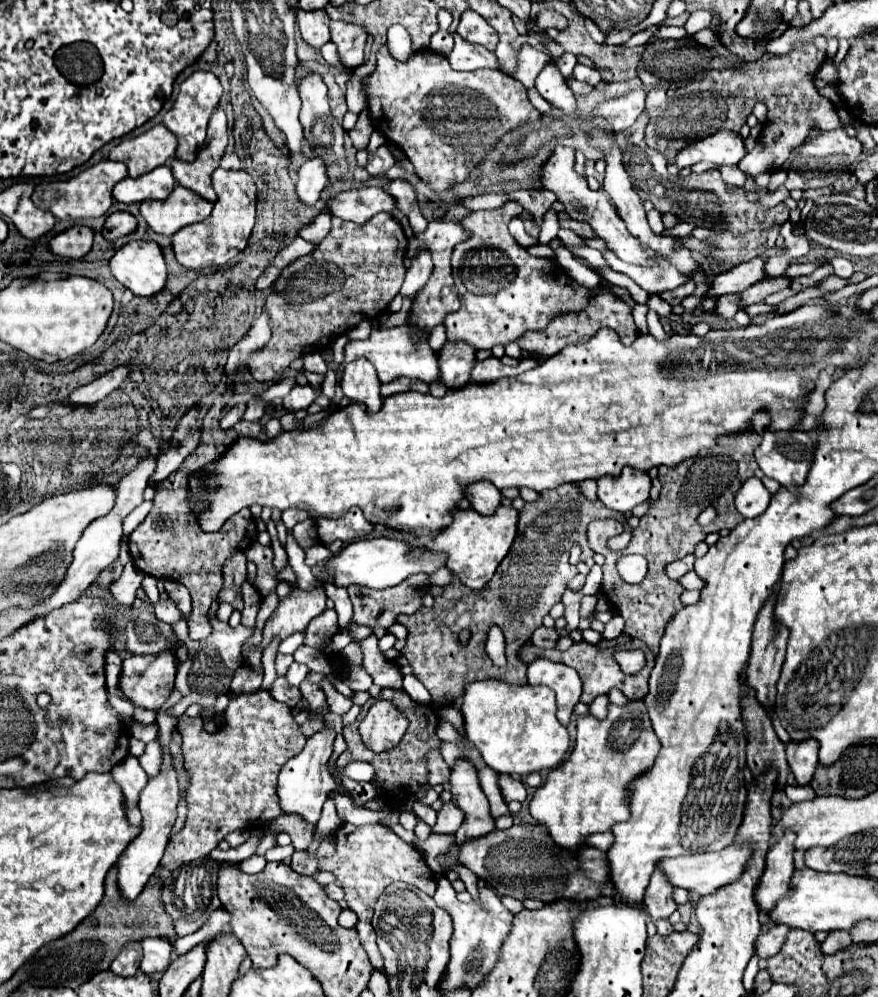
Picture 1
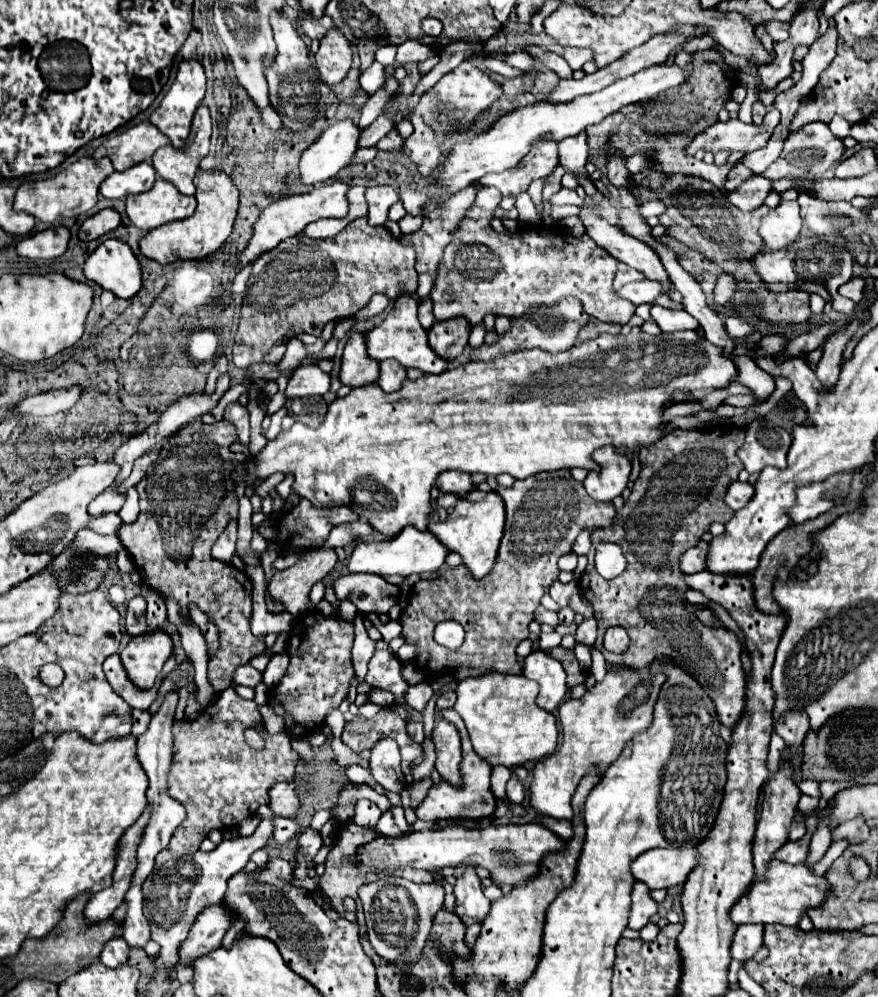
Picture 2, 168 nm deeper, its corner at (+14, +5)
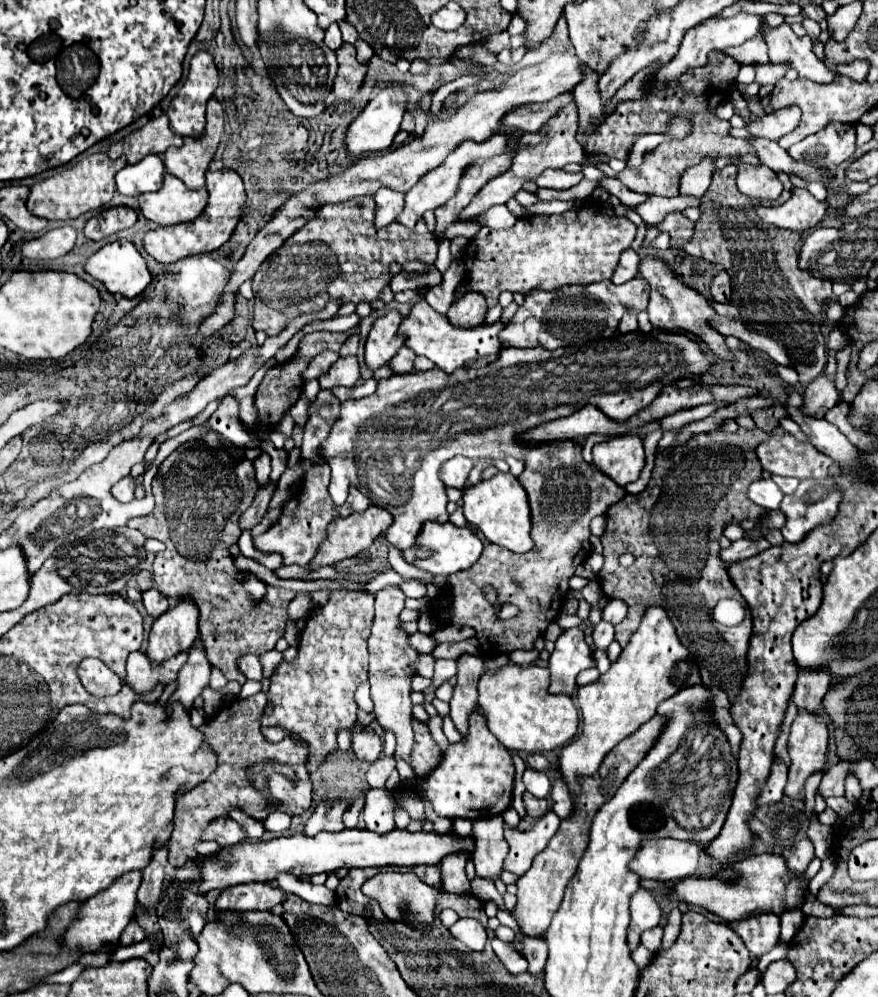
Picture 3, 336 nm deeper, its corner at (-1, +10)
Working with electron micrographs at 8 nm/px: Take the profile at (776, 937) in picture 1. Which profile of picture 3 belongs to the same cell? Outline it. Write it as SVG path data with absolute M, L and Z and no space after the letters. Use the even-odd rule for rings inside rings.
M759 915L743 921L731 923L731 929L743 939L745 947L755 959L771 951L779 941L779 917L777 915Z

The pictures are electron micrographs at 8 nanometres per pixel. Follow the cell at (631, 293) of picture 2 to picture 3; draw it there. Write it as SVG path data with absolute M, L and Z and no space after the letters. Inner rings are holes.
M637 277L623 285L601 281L583 287L565 285L555 291L531 291L525 297L523 307L519 307L519 311L511 319L511 323L499 333L499 339L505 345L547 349L559 349L593 339L609 339L615 335L617 323L623 317L625 309L633 311L647 309L649 293L651 287L647 285L647 281L643 281L643 277Z

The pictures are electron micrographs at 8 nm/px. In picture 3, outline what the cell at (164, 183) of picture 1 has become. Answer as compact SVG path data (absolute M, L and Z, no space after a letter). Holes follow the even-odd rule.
M145 157L143 161L135 165L127 165L117 173L117 191L121 195L131 195L139 197L141 193L155 191L163 185L163 175L165 175L165 165L161 157Z

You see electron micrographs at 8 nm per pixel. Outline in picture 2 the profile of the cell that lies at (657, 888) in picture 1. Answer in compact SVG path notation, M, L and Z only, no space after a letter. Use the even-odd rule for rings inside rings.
M636 882L636 884L634 884L634 890L632 890L632 906L630 906L628 928L632 928L632 930L642 930L642 928L648 924L650 916L656 914L656 910L658 910L658 906L656 906L656 902L652 900L650 890L648 890L644 884Z

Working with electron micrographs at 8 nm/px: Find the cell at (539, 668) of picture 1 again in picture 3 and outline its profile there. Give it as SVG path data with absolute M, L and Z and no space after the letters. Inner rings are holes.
M573 627L561 633L561 637L555 641L555 649L549 657L549 671L551 671L551 685L549 693L565 693L573 695L577 683L575 677L579 671L593 667L591 649L585 643L583 629Z

